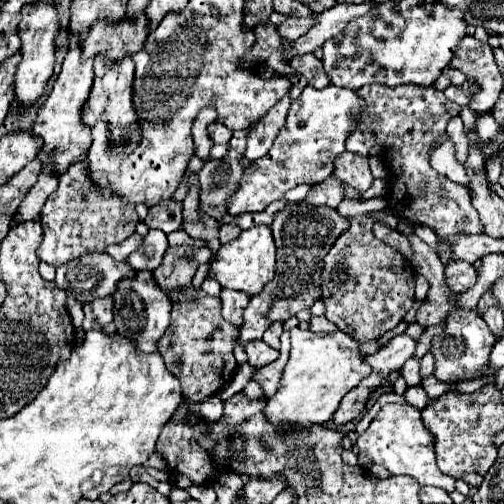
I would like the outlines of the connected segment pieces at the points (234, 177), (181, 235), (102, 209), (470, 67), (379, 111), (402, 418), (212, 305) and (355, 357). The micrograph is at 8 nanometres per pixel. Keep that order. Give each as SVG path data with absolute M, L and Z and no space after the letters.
M234 131L228 145L230 153L226 155L226 159L210 161L198 173L200 205L214 219L220 219L226 213L226 207L222 207L222 203L230 199L230 195L238 187L238 179L242 179L244 167L240 165L240 159L244 157L246 149L246 131Z
M183 229L168 234L167 239L170 246L189 245L197 248L207 247L207 243L204 240L190 237Z
M86 159L70 167L66 175L60 177L56 193L52 193L40 213L40 225L44 231L42 243L38 247L38 259L60 267L70 259L78 259L86 251L104 251L108 245L120 243L130 237L138 225L138 215L134 207L122 207L118 199L98 199L90 175L86 175Z
M466 35L450 65L466 73L466 77L474 79L474 85L482 89L480 93L472 95L470 109L484 113L498 101L498 95L502 91L502 75L498 73L492 49L486 43L480 43L472 35Z
M366 85L356 91L360 99L364 99L362 109L362 121L354 129L354 133L348 135L345 148L347 151L367 157L370 148L378 143L386 145L386 151L382 153L382 161L386 169L392 175L390 183L390 197L388 207L402 219L426 225L436 231L436 235L452 235L452 233L484 233L484 227L480 221L477 211L474 209L470 199L469 190L464 185L452 183L444 175L436 173L430 167L430 153L432 143L438 141L445 133L448 121L459 115L461 106L448 100L443 92L434 91L434 87L382 87L382 85Z
M390 403L384 405L370 427L358 437L358 451L360 455L368 455L378 465L386 465L392 475L410 475L420 485L440 487L446 493L454 491L454 479L444 475L436 467L436 453L434 453L434 435L426 429L420 409L408 403Z
M192 285L182 291L182 295L174 295L172 299L172 323L166 329L166 335L160 339L160 355L166 363L166 369L180 381L182 395L188 401L204 401L216 393L220 393L238 367L232 347L238 337L238 327L226 323L220 315L220 299L210 299L202 289L194 289Z
M296 327L290 331L290 339L290 359L282 371L276 393L272 397L266 397L264 415L276 429L282 429L284 425L302 429L324 425L336 413L340 399L350 389L354 389L364 379L364 375L370 375L370 367L364 365L364 357L360 355L354 339L342 331L314 339L314 333Z

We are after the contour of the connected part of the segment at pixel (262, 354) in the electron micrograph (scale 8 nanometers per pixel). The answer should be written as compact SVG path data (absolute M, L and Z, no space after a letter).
M254 341L246 345L246 355L248 355L248 363L256 369L272 363L278 359L278 351L268 347L264 341Z

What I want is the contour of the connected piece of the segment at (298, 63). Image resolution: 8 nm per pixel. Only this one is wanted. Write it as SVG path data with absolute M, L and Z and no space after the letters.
M310 53L310 55L302 55L302 57L298 57L298 59L292 59L292 61L290 61L290 67L292 67L302 79L306 79L312 87L316 87L316 89L322 89L322 87L326 87L326 85L330 83L330 79L328 79L326 73L324 73L322 61L316 59L312 53Z

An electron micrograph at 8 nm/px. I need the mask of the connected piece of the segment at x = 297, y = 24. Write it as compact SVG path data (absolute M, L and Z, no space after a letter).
M310 15L310 17L288 17L284 23L278 25L278 35L282 39L294 41L302 33L306 33L310 29L310 25L314 25L314 19L316 19L316 15Z

